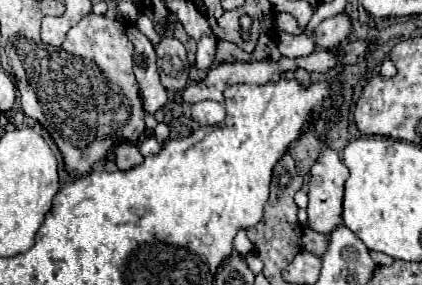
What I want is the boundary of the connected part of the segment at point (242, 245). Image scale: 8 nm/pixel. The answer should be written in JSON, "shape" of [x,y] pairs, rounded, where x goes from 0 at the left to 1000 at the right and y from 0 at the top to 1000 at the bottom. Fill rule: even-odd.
{"shape":[[[576,807],[562,814],[552,863],[557,863],[557,884],[566,884],[566,891],[600,891],[600,884],[604,884],[600,849],[585,835],[585,821],[581,821]]]}

